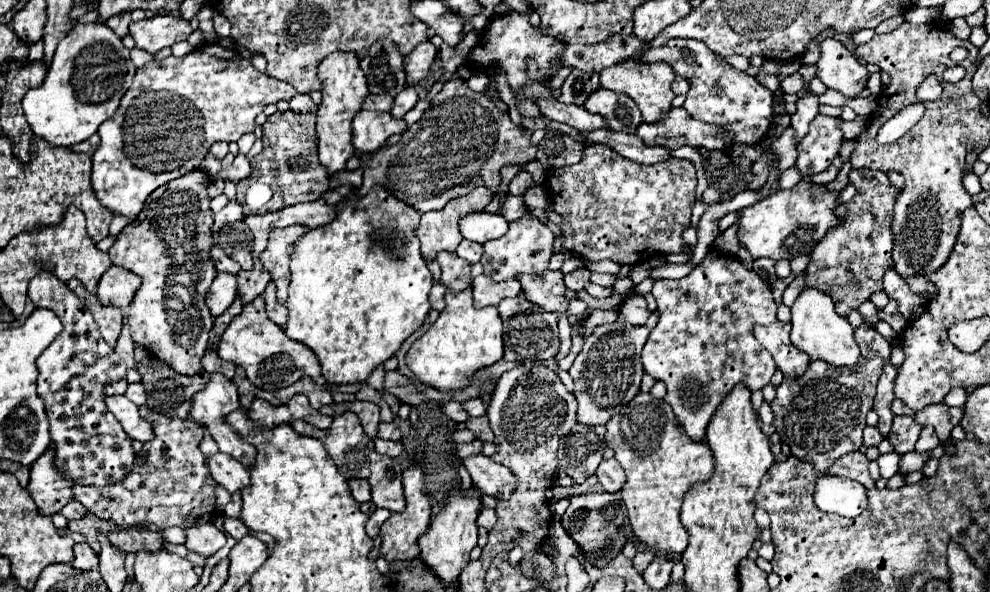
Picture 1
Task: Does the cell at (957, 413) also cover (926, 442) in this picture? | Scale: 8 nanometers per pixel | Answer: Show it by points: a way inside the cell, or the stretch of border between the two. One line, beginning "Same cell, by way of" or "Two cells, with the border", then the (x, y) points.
Two cells, with the border (922, 427), (932, 426), (935, 429), (935, 434), (943, 443)

